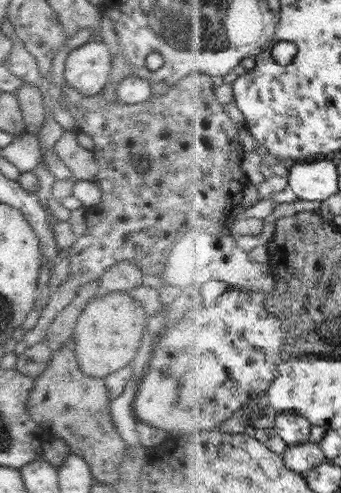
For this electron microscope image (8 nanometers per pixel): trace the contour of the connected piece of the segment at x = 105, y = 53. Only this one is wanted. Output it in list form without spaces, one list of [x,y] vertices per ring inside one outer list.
[[[102,37],[74,48],[65,62],[66,83],[83,95],[95,95],[105,87],[111,74],[111,51]]]

